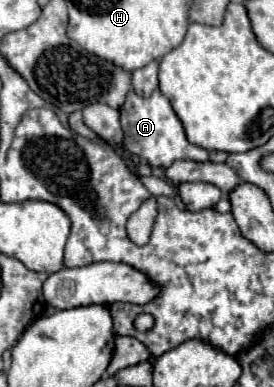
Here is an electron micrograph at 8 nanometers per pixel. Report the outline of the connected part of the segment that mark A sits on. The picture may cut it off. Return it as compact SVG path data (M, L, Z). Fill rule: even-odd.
M131 90L127 94L125 104L121 106L121 126L123 126L123 134L125 134L123 146L131 154L145 158L151 166L169 168L177 160L191 160L191 162L207 162L209 160L207 150L203 150L187 140L181 120L173 112L169 100L159 90L155 90L149 98L141 98Z

